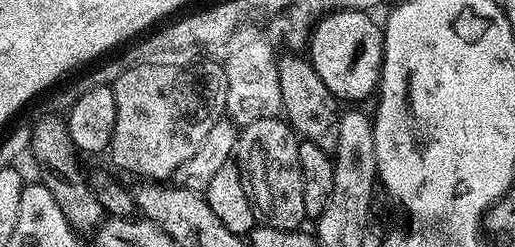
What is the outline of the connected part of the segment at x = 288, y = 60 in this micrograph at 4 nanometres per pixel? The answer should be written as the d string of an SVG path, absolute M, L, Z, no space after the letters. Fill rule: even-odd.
M278 56L276 58L279 71L281 113L284 120L288 121L293 126L294 133L304 140L332 151L336 147L339 102L331 91L327 91L323 79L319 79L319 75L304 56L289 56L293 57Z

